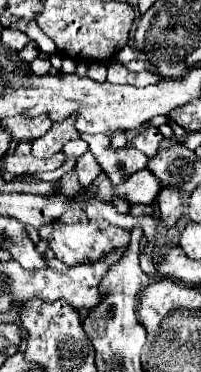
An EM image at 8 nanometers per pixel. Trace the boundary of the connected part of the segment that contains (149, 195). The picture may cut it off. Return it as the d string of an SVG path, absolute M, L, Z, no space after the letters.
M141 169L137 173L133 173L133 177L129 177L129 181L125 181L125 185L121 185L121 193L125 193L125 197L129 197L129 203L153 203L155 197L161 191L161 181L157 181L157 177L153 177L153 173L149 173L149 169Z

